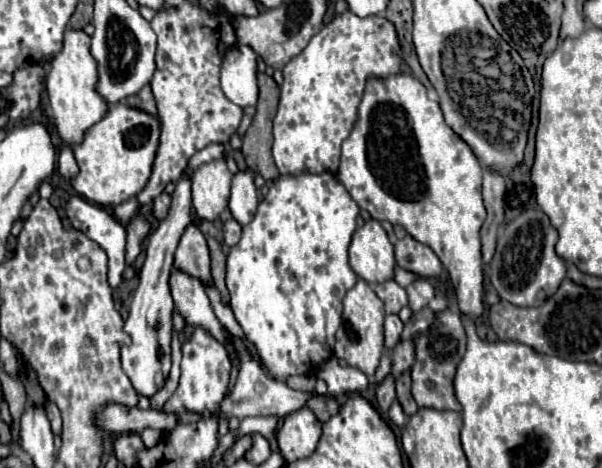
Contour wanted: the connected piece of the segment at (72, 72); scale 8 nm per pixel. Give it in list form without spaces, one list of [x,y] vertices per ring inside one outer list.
[[[66,29],[64,33],[64,47],[54,59],[50,61],[50,71],[46,77],[46,91],[48,91],[48,105],[50,113],[56,121],[56,129],[62,137],[64,143],[76,145],[82,141],[84,131],[98,123],[108,105],[106,101],[94,91],[98,79],[96,71],[96,61],[90,55],[90,35],[84,33],[82,29]]]

